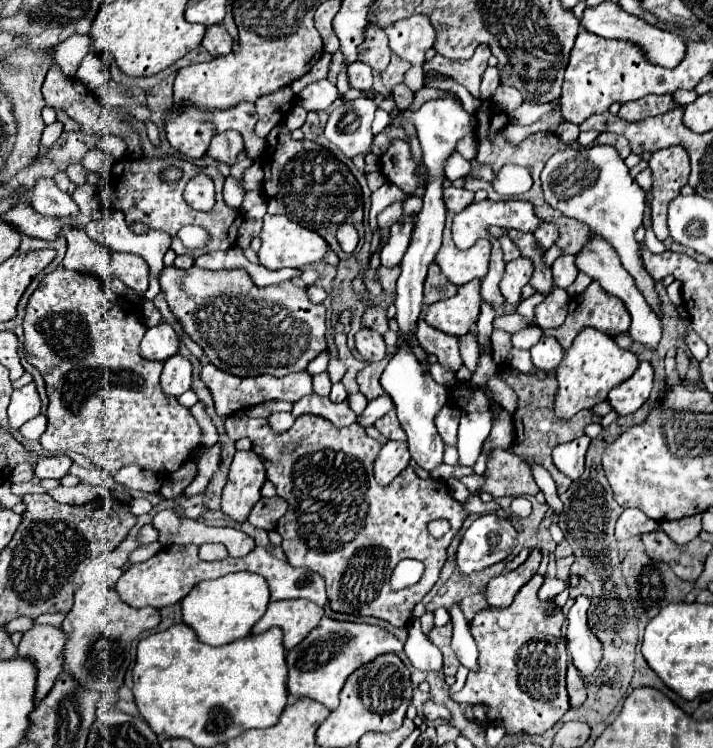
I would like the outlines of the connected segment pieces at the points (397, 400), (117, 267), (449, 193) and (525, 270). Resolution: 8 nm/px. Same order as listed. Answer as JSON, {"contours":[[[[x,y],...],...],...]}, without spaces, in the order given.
{"contours":[[[[408,349],[396,351],[396,355],[386,365],[386,369],[380,377],[380,383],[396,405],[400,425],[408,435],[408,449],[410,449],[412,459],[426,471],[432,471],[434,467],[442,465],[444,441],[440,439],[440,435],[436,431],[434,419],[436,419],[436,411],[440,411],[440,407],[444,407],[444,401],[448,401],[448,391],[442,385],[438,385],[430,377],[428,371],[424,371],[420,367],[418,359],[414,355],[410,355]]],[[[114,251],[112,253],[112,271],[118,279],[122,279],[130,289],[144,293],[148,289],[148,265],[144,263],[144,259],[140,259],[138,255],[132,253],[120,253]]],[[[446,183],[446,187],[444,187],[444,203],[446,203],[448,211],[460,213],[472,201],[474,201],[474,193],[472,191],[468,191],[468,189],[456,189],[454,185]]],[[[520,257],[506,263],[506,271],[500,281],[500,291],[506,299],[506,305],[514,305],[520,301],[520,291],[530,281],[532,271],[534,271],[534,265],[528,257]]]]}

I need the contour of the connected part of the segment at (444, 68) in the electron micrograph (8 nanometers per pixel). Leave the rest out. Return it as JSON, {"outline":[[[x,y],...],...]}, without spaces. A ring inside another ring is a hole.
{"outline":[[[485,44],[476,47],[474,55],[470,59],[444,59],[442,55],[434,55],[434,59],[424,63],[424,71],[434,69],[438,73],[444,73],[452,77],[454,81],[462,83],[474,97],[480,97],[480,79],[484,69],[488,67],[488,60],[492,55],[490,48]]]}

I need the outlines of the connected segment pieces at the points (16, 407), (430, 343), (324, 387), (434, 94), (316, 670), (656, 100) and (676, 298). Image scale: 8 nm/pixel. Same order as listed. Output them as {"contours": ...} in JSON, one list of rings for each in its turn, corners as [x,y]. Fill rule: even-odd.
{"contours":[[[[34,381],[14,389],[12,393],[12,401],[8,405],[8,419],[10,419],[10,427],[18,429],[22,423],[26,423],[28,419],[36,417],[40,413],[40,397],[36,391]]],[[[422,305],[422,315],[420,315],[418,327],[416,327],[418,345],[428,355],[436,355],[444,367],[458,371],[458,367],[462,365],[462,357],[458,353],[458,339],[454,335],[444,335],[444,331],[436,331],[434,327],[430,327],[424,321],[424,309],[426,309],[426,305]]],[[[326,371],[314,377],[314,393],[330,395],[330,387],[332,387],[332,381],[330,381],[330,375]]],[[[424,85],[424,87],[416,93],[414,103],[410,105],[410,109],[418,109],[422,103],[426,103],[426,101],[430,101],[430,99],[440,99],[442,95],[450,95],[450,91],[442,91],[442,89],[434,89],[434,87]]],[[[322,617],[318,627],[314,627],[308,637],[286,653],[288,661],[288,693],[292,697],[312,697],[322,705],[336,709],[340,705],[340,691],[358,667],[370,663],[384,653],[400,653],[402,641],[398,641],[390,631],[378,625],[340,621],[332,617]]],[[[648,95],[644,99],[636,99],[636,101],[628,101],[620,107],[618,115],[626,121],[638,121],[650,115],[658,115],[658,113],[666,113],[668,109],[674,109],[678,103],[670,97],[670,95]]],[[[674,280],[667,288],[666,288],[667,295],[671,302],[675,306],[682,305],[682,295],[681,295],[681,283],[677,280]]]]}

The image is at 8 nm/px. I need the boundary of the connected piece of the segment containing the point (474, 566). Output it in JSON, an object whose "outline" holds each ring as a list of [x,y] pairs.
{"outline":[[[484,513],[466,529],[456,551],[456,565],[464,573],[482,571],[504,561],[514,545],[516,529],[510,519],[496,513]]]}

